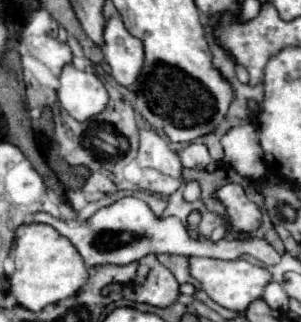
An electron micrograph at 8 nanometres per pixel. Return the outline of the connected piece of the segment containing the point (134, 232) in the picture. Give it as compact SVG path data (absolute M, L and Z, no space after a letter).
M134 196L120 198L110 206L100 208L96 214L90 216L90 220L76 222L76 220L56 220L50 214L38 212L30 216L32 222L44 222L54 226L62 236L66 236L76 250L82 254L84 262L88 266L100 266L100 264L118 264L126 266L130 262L136 262L144 258L146 254L184 254L184 256L210 256L210 258L222 258L222 260L234 260L242 254L250 254L264 264L278 262L276 250L270 248L266 240L260 238L246 238L246 240L236 240L236 238L222 238L218 242L210 240L192 240L188 232L184 230L182 222L174 216L156 216L150 206Z

